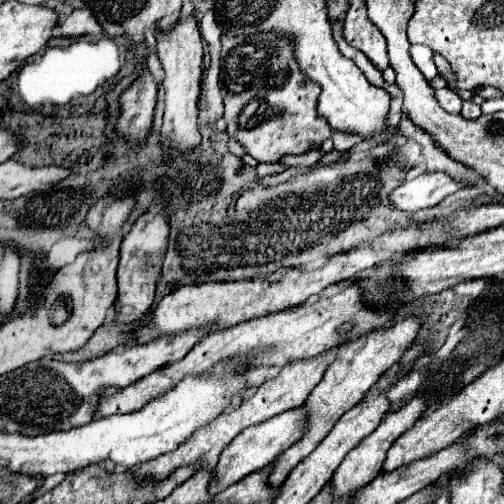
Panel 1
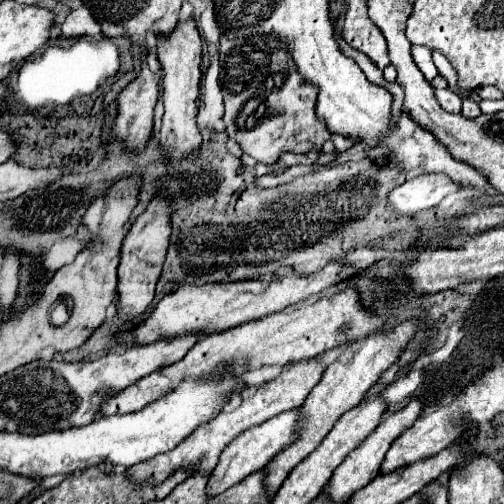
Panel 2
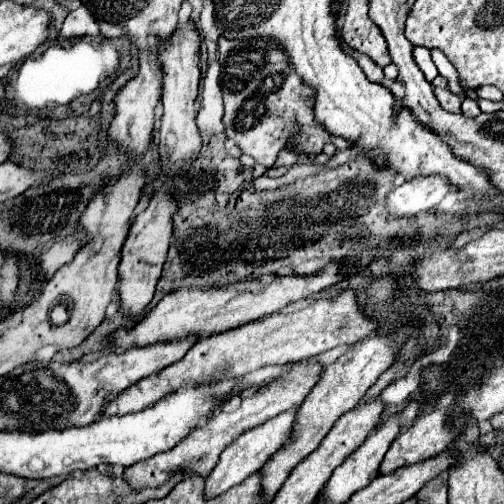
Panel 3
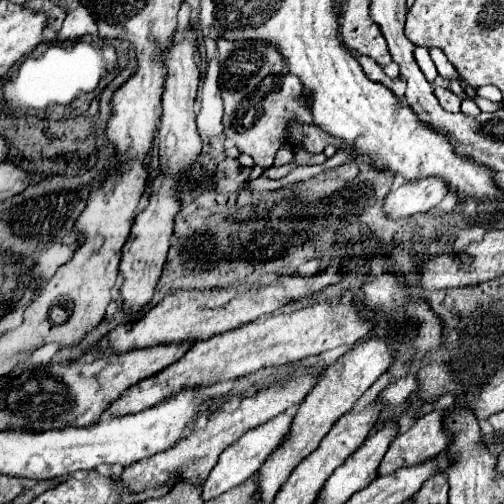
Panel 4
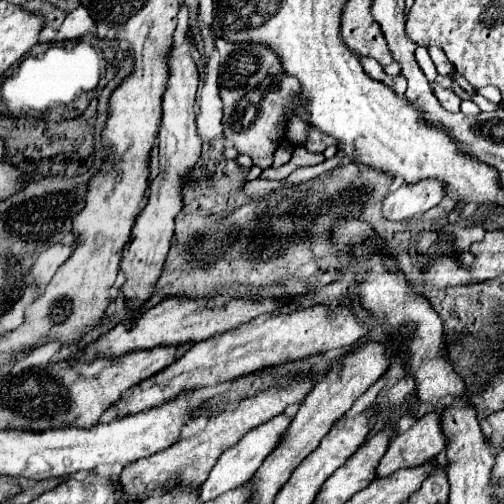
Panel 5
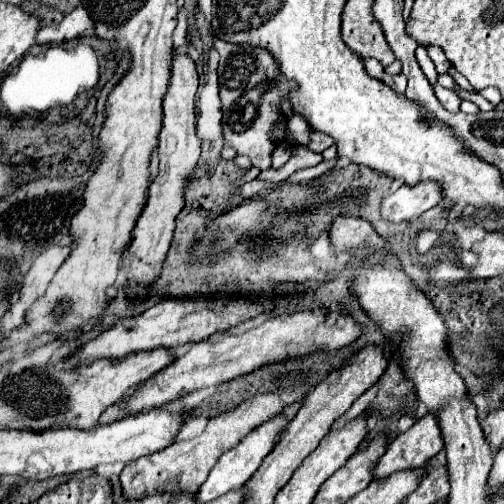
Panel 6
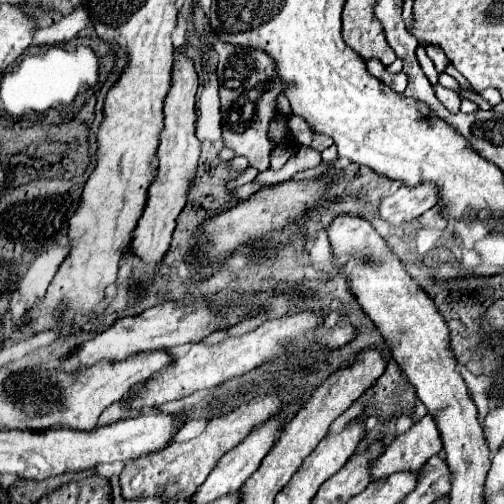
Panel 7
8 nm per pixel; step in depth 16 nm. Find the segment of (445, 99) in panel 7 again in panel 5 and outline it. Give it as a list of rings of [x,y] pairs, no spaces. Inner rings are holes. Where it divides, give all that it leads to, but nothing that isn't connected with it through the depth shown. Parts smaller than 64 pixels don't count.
[[[434,84],[434,94],[436,98],[440,100],[440,104],[448,110],[448,112],[460,112],[460,98],[454,94],[454,90],[448,90],[448,88],[442,88],[438,84]]]

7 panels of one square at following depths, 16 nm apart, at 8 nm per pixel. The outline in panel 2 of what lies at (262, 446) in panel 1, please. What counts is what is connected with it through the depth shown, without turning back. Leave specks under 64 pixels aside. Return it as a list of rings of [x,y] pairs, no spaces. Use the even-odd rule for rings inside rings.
[[[298,410],[294,412],[282,412],[274,418],[270,418],[264,424],[258,424],[254,428],[244,430],[230,446],[224,448],[224,452],[220,454],[220,462],[218,466],[212,470],[208,484],[206,484],[206,494],[208,496],[218,496],[220,492],[228,490],[234,484],[240,484],[246,476],[250,476],[252,472],[262,470],[268,460],[272,460],[284,446],[288,446],[294,436],[296,436],[296,424],[298,424]]]

